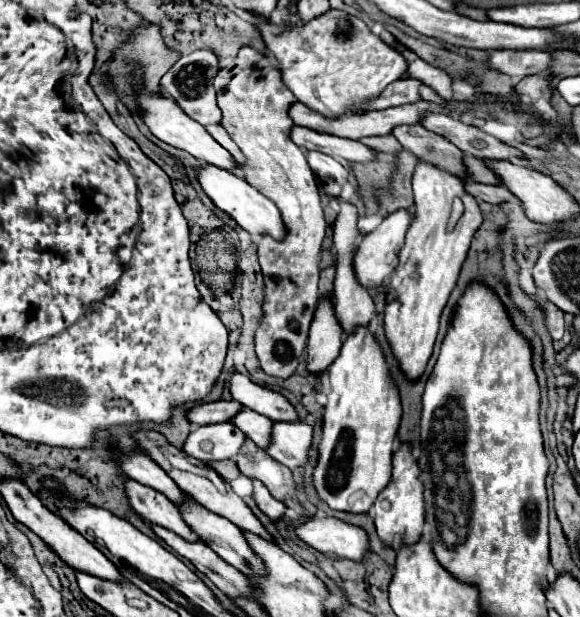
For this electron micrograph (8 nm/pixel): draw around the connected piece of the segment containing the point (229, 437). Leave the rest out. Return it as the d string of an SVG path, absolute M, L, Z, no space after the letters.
M231 422L197 426L187 436L183 452L203 462L227 460L239 452L243 440L245 436L241 436L241 430L237 430Z

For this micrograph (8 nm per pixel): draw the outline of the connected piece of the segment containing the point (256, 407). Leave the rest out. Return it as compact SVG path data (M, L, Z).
M233 374L231 382L229 382L229 394L235 402L239 402L241 406L267 416L269 420L275 422L289 422L289 420L297 420L297 412L295 408L287 402L287 398L283 398L281 394L267 390L255 382L251 382L247 376L243 374Z

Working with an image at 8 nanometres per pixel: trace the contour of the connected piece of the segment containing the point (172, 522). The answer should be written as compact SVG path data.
M131 478L123 480L123 488L125 488L125 494L127 494L131 508L137 514L147 518L149 522L155 522L155 524L161 524L161 526L173 530L175 534L179 534L185 540L197 542L197 538L189 532L185 522L179 518L173 502L169 498L165 498L161 492L157 492L149 486L143 486Z

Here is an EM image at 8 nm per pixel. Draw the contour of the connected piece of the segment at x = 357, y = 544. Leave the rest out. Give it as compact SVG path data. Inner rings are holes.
M309 518L295 528L295 534L303 544L315 548L317 552L331 554L337 558L357 560L369 554L369 538L365 530L345 524L337 518Z

